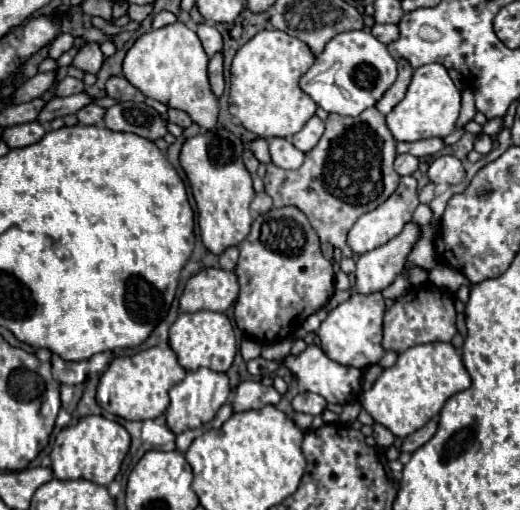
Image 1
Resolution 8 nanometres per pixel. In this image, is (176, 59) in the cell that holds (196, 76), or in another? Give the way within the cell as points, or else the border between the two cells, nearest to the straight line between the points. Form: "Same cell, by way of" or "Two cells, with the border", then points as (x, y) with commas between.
Same cell, by way of (184, 71)

